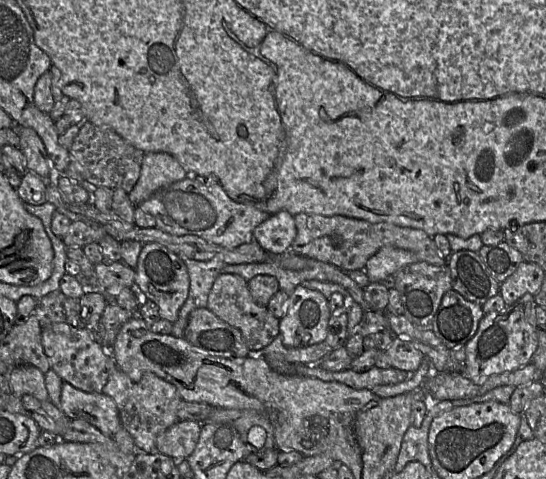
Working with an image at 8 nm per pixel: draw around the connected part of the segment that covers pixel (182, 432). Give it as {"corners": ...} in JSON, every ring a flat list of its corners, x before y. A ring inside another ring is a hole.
{"corners":[[178,421,156,438,158,452,181,461,189,457,199,440,202,423]]}

